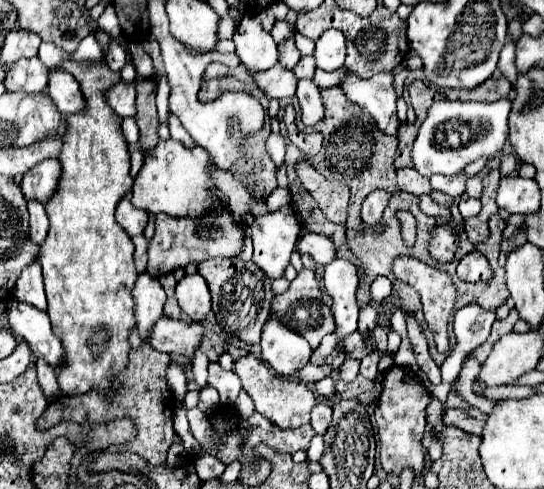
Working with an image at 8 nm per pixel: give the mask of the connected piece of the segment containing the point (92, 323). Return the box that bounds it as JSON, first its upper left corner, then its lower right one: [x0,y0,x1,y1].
[38,61,136,395]

